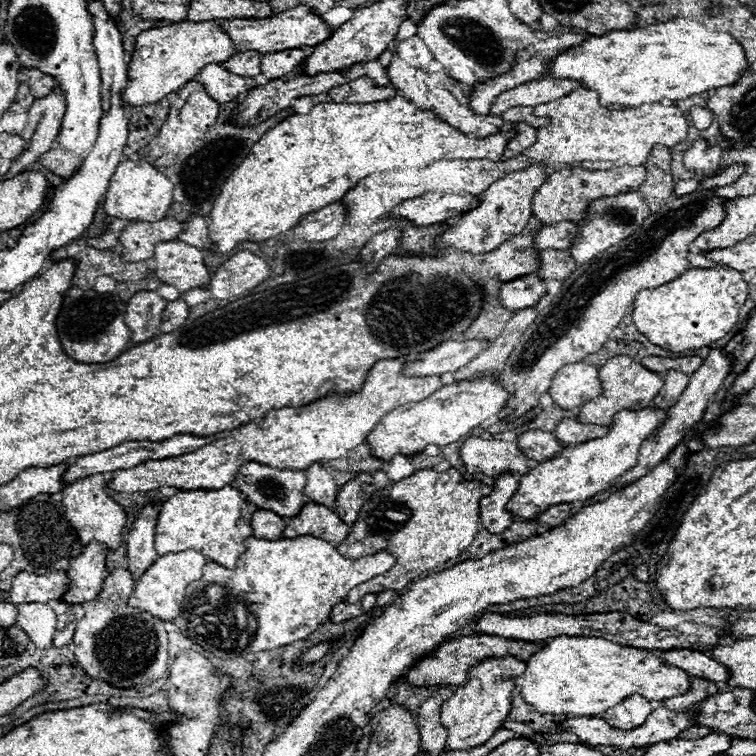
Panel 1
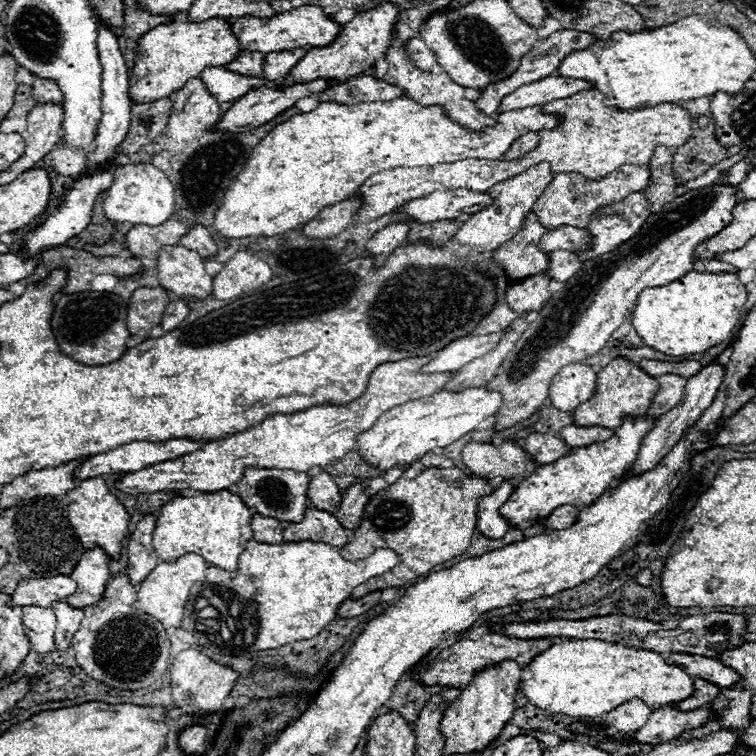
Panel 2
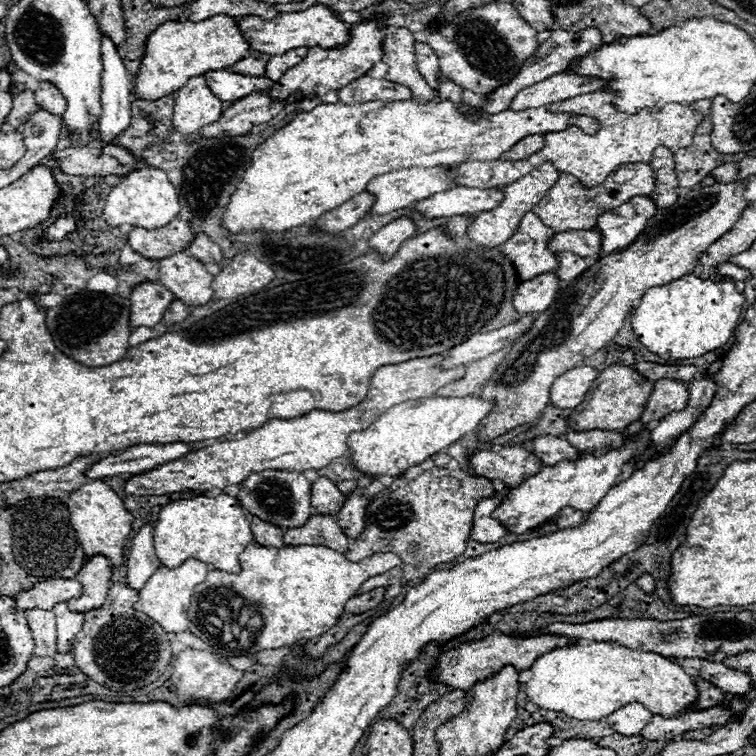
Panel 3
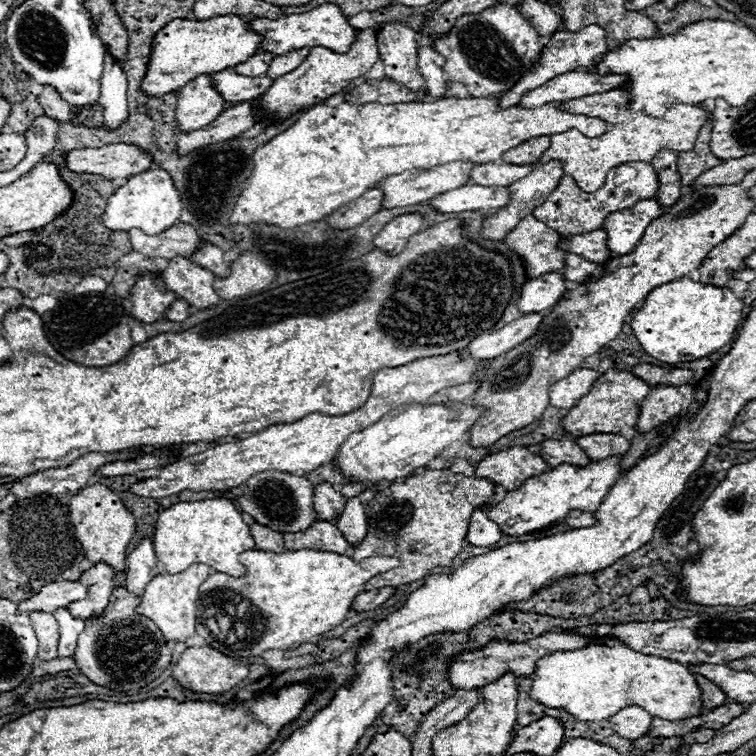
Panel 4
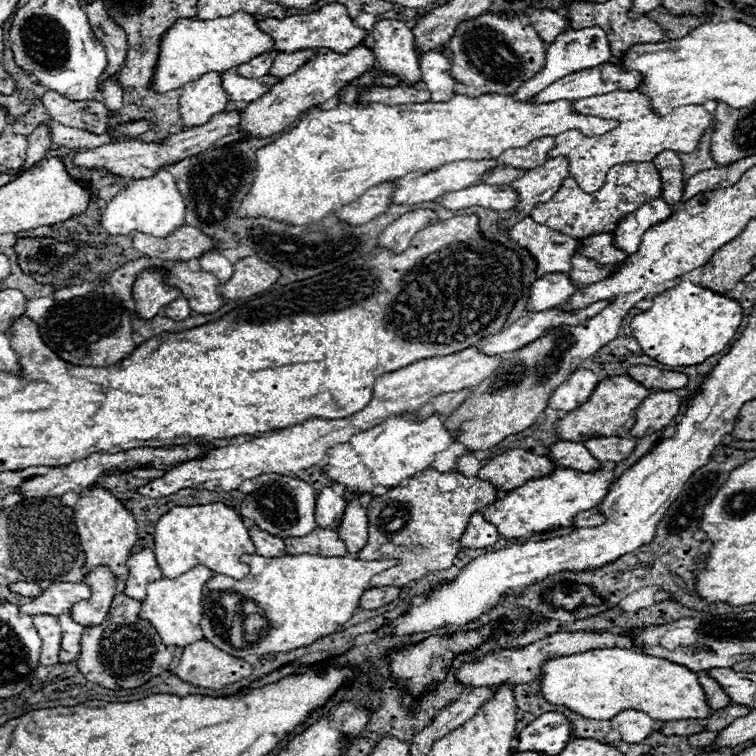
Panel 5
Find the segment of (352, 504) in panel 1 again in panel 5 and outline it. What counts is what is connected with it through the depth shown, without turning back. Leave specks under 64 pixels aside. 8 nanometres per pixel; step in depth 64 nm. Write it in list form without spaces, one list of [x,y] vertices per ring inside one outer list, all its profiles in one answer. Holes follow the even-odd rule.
[[[370,496],[350,500],[344,510],[342,524],[338,526],[340,540],[344,540],[348,554],[352,556],[356,556],[366,546],[366,540],[368,540],[368,514],[366,514],[368,502],[370,502]]]

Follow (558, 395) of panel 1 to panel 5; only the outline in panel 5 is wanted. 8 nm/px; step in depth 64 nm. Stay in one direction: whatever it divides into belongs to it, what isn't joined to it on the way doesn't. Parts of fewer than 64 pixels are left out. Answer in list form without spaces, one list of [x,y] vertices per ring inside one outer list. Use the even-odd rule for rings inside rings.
[[[588,370],[572,372],[572,376],[564,384],[560,384],[556,392],[552,392],[550,408],[564,410],[564,412],[572,412],[580,408],[582,404],[588,402],[598,382],[600,382],[600,376],[596,376],[594,372],[588,372]]]

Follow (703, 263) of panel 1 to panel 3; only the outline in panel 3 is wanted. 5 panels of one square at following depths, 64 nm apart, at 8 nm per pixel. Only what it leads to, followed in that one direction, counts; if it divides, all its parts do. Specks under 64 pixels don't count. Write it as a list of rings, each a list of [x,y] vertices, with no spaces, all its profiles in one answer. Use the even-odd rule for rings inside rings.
[[[722,264],[722,266],[718,266],[718,272],[726,274],[732,280],[748,280],[748,276],[750,276],[748,270],[742,270],[740,266],[734,266],[734,264]]]

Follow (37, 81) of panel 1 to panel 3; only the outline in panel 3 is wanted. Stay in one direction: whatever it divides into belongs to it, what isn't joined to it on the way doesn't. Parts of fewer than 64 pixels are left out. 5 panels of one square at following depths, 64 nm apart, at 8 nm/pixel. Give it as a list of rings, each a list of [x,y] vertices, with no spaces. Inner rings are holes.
[[[50,82],[40,84],[40,90],[36,92],[36,102],[52,114],[64,116],[64,112],[66,112],[66,100],[62,98],[62,94]]]

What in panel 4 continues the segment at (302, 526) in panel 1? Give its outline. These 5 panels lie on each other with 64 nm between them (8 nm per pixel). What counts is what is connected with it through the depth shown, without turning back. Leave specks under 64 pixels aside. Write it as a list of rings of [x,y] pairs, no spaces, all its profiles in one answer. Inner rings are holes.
[[[314,522],[306,532],[284,534],[284,548],[286,550],[308,548],[308,550],[336,552],[336,554],[346,554],[346,550],[350,550],[340,530],[330,522]]]

